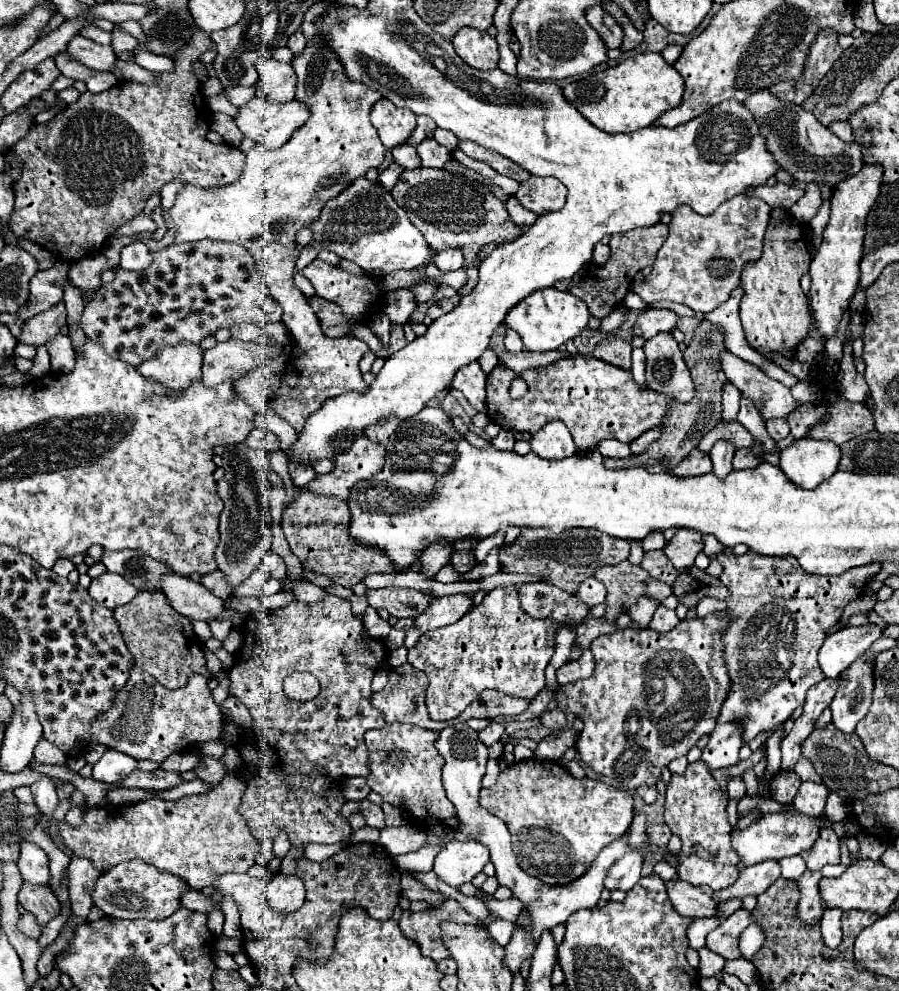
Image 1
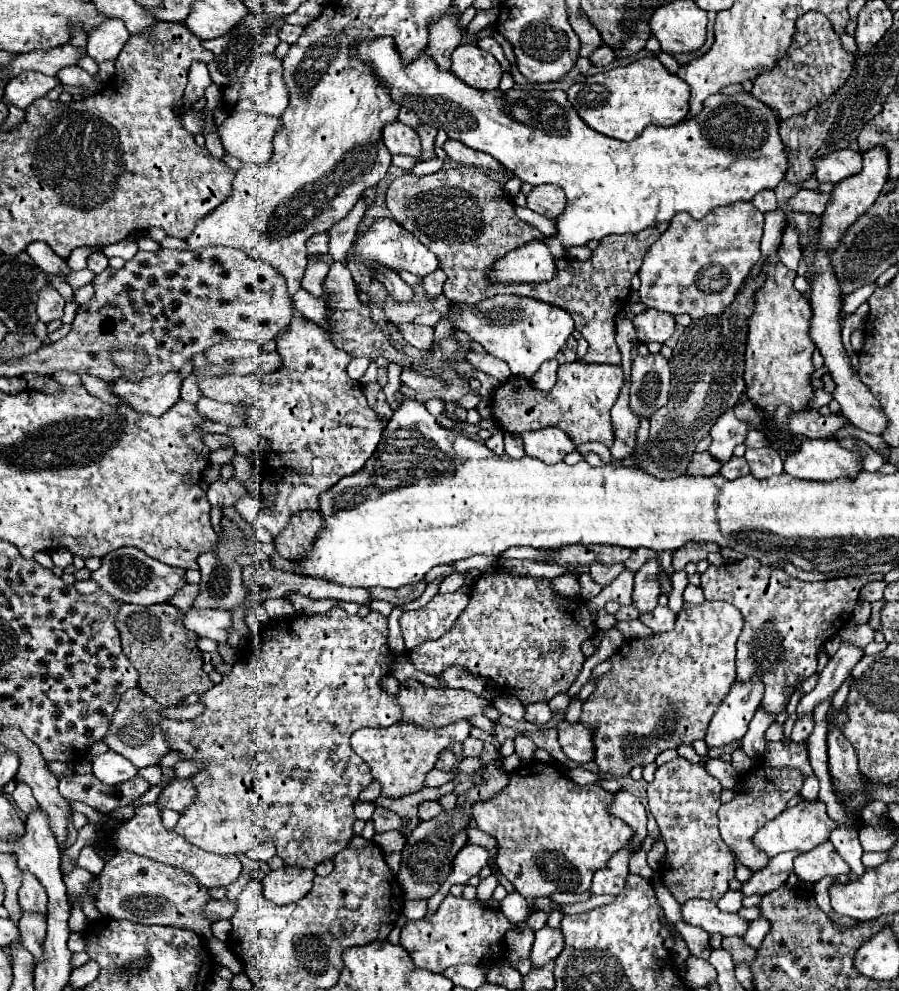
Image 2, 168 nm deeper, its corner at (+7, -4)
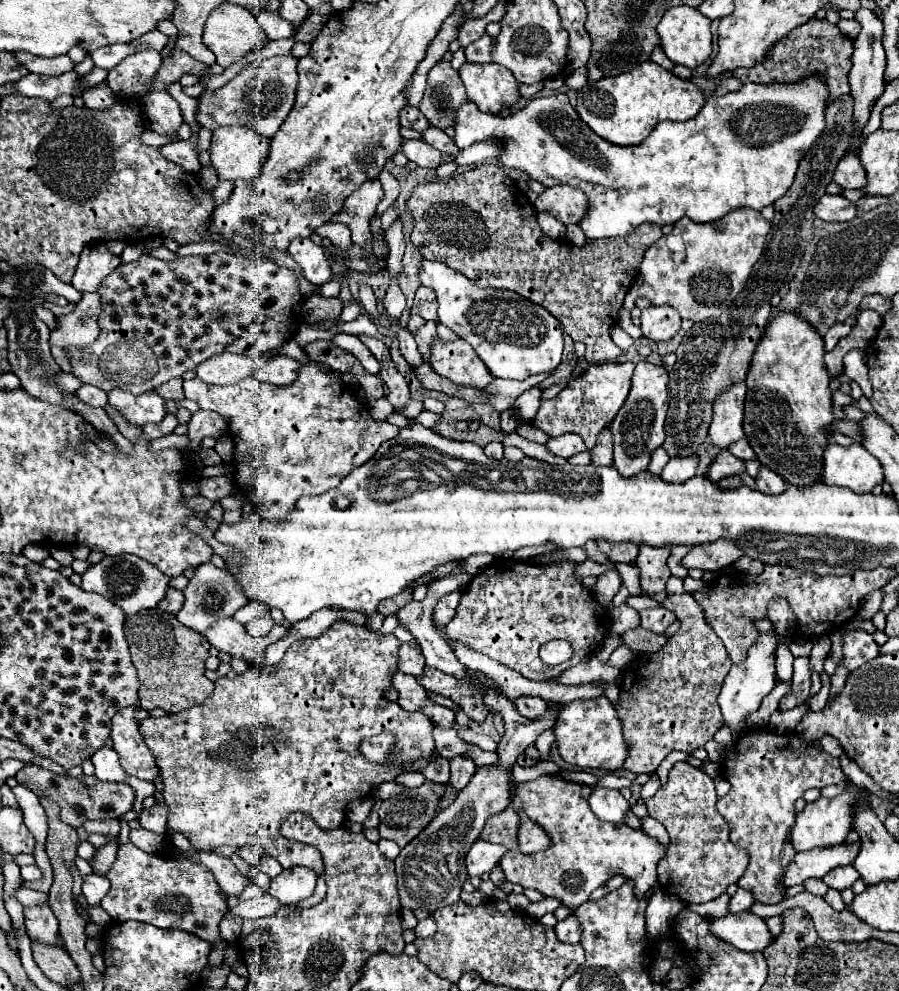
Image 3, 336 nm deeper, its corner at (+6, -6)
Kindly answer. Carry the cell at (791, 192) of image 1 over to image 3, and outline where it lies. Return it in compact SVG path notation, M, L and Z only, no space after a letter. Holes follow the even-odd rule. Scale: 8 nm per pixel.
M825 193L813 207L813 213L823 221L851 221L855 217L855 203L841 195Z

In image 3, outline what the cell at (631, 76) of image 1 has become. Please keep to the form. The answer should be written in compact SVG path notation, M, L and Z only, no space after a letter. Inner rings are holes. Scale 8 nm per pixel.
M645 61L629 73L587 83L577 91L579 117L605 141L615 145L639 145L661 121L689 121L705 105L703 91L685 79L675 77L653 61Z

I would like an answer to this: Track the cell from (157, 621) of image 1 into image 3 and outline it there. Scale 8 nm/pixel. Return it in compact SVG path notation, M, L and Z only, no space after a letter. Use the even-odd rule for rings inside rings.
M159 607L141 611L125 619L125 637L129 643L133 665L139 673L141 709L161 707L167 713L179 713L197 703L203 703L215 689L215 683L205 677L205 659L209 647L205 637L177 621L173 613Z

